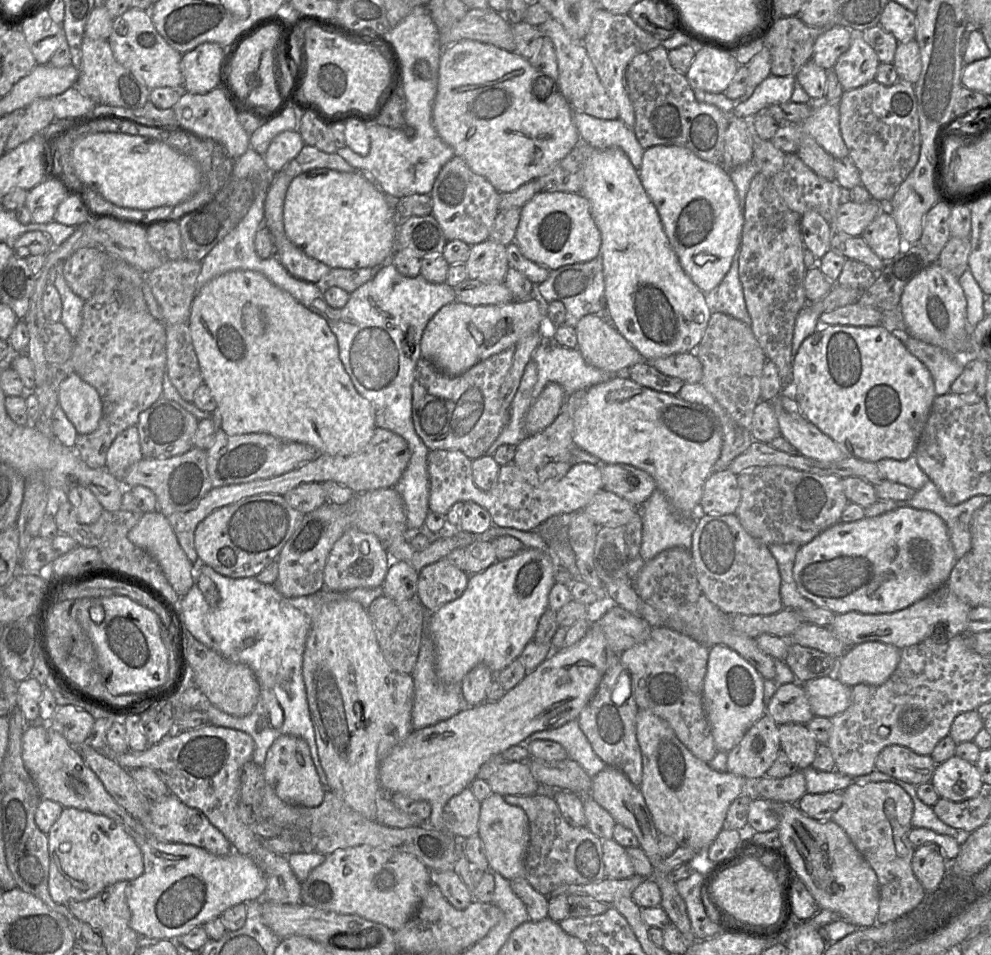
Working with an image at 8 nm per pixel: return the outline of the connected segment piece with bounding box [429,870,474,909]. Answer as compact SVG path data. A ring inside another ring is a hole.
M454 870L429 871L431 884L436 885L445 899L456 909L464 909L474 897Z

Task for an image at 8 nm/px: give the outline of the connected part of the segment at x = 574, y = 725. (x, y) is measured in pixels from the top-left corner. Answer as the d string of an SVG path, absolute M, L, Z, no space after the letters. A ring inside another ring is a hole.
M576 719L555 729L534 732L527 738L527 742L539 739L553 740L561 744L567 751L568 758L578 762L590 777L607 766L593 750Z

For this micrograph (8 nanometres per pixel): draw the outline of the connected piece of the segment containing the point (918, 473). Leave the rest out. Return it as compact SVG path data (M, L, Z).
M914 454L906 460L882 459L876 462L876 465L883 479L905 485L915 491L930 481L919 467Z

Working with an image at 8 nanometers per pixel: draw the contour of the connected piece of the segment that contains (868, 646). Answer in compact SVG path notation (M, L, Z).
M865 642L848 647L838 659L834 676L843 684L880 686L897 668L901 649L881 642Z

